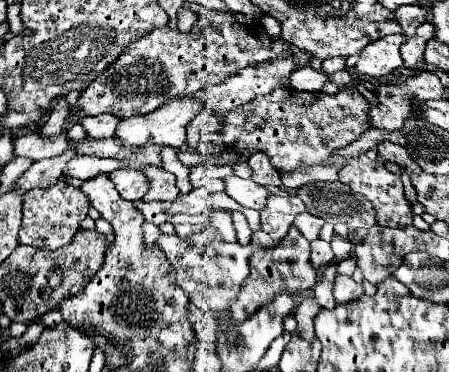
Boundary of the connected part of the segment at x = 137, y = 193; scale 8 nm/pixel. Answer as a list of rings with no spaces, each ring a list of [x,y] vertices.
[[[119,169],[119,171],[111,171],[107,177],[115,183],[117,191],[127,201],[141,199],[147,193],[147,179],[145,179],[145,175],[141,171],[135,171],[135,169]]]

